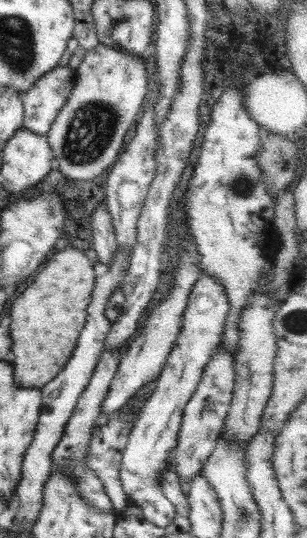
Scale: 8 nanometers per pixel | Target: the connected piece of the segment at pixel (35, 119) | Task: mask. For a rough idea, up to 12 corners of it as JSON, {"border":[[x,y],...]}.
{"border":[[58,64],[22,94],[23,126],[46,135],[76,69]]}

